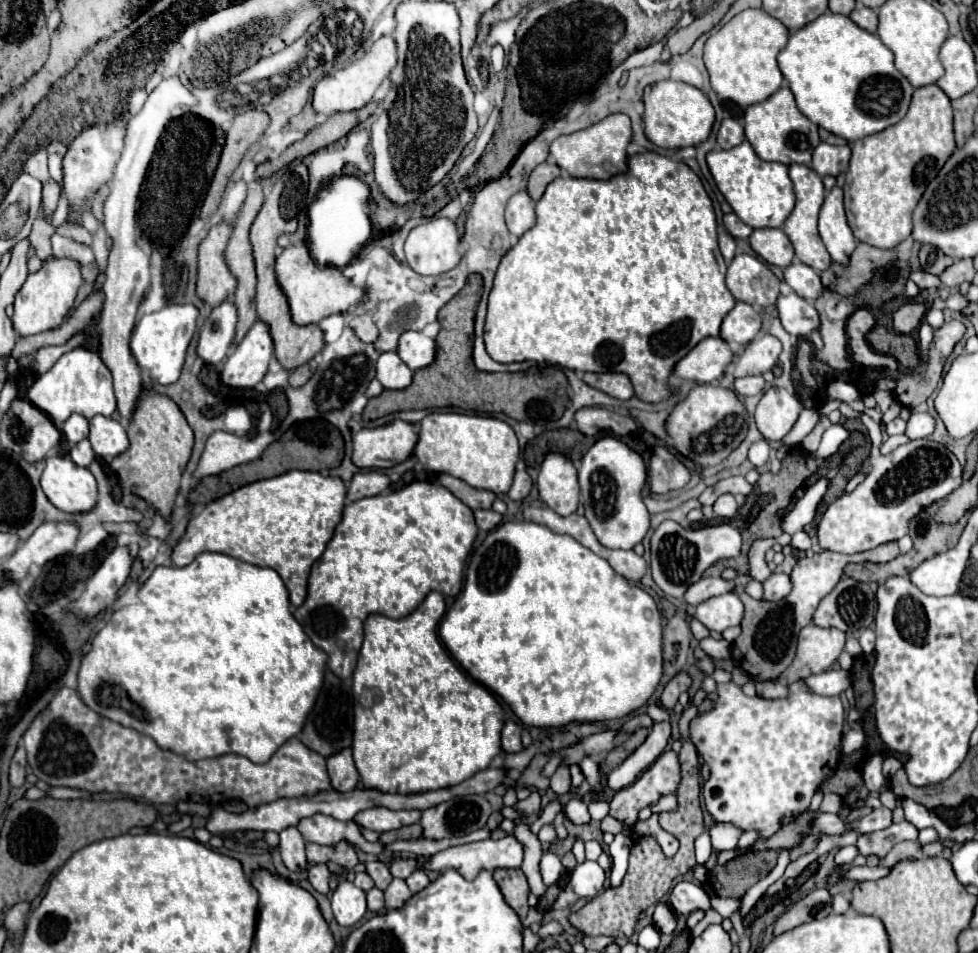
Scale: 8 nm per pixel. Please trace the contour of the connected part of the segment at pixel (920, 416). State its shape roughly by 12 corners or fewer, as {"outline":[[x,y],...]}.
{"outline":[[913,413],[907,421],[909,439],[925,439],[935,431],[931,413]]}

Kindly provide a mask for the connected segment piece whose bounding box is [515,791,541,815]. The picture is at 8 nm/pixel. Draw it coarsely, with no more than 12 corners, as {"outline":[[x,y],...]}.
{"outline":[[533,791],[525,801],[515,805],[517,811],[537,813],[541,797]]}

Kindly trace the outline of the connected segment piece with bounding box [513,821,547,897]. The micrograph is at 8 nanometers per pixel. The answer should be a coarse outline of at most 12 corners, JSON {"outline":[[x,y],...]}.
{"outline":[[525,823],[513,835],[525,845],[523,873],[531,893],[543,897],[547,887],[539,873],[541,843]]}

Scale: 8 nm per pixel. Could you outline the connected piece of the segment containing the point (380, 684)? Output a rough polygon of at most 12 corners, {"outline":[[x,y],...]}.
{"outline":[[443,595],[369,615],[353,673],[365,787],[487,769],[503,707],[441,645]]}

